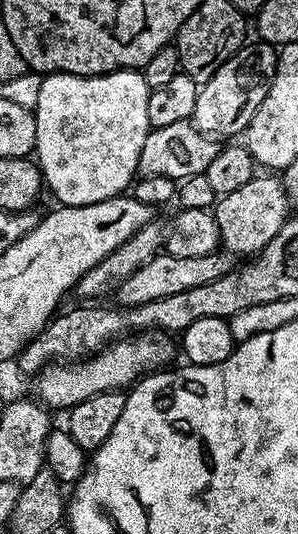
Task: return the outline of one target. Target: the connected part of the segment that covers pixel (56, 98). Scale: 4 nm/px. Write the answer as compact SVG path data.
M123 68L120 72L106 72L100 76L78 76L68 72L53 72L42 77L40 93L33 109L35 113L35 151L34 159L39 170L43 174L43 183L46 191L56 196L58 203L63 206L93 206L93 202L105 202L105 198L124 195L132 187L139 171L139 159L141 158L141 146L145 146L147 133L152 126L149 122L147 106L149 106L149 94L151 88L145 82L142 71Z

